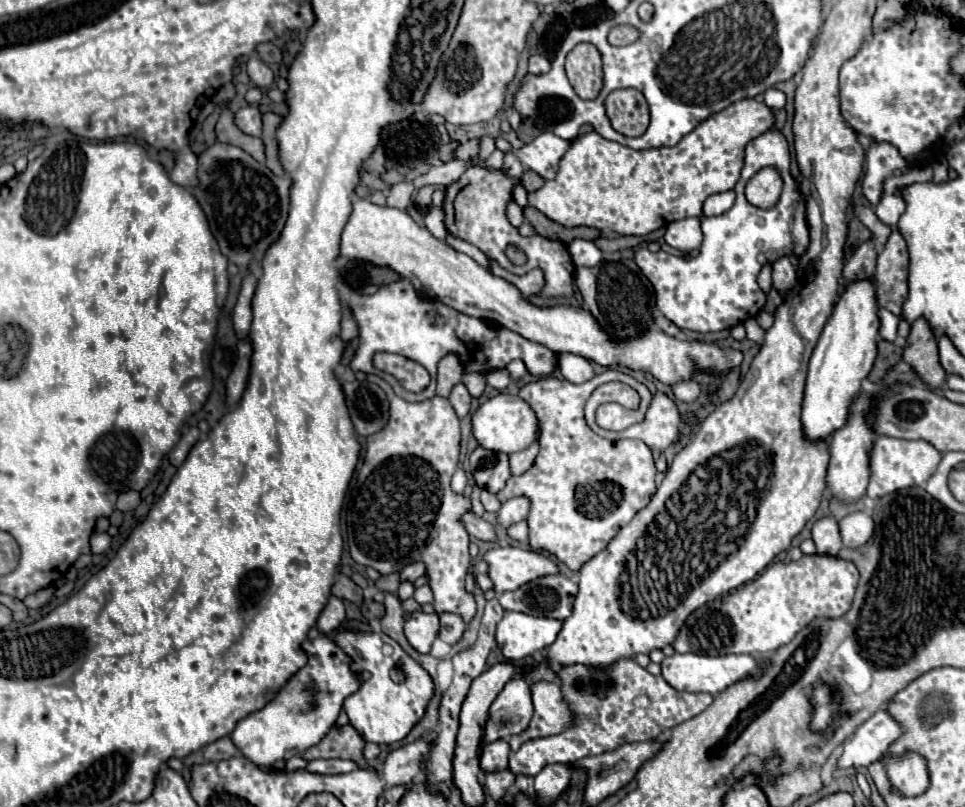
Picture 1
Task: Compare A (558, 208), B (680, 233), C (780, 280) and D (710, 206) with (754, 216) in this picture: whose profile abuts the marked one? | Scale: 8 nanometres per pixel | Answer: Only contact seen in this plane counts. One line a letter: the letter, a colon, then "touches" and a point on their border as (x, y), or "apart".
A: touches (743, 154)
B: touches (701, 232)
C: touches (782, 255)
D: touches (726, 210)

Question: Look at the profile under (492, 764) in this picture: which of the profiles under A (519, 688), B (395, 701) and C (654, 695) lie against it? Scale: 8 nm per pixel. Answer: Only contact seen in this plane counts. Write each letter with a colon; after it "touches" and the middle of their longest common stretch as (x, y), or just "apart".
A: touches (496, 739)
B: apart
C: touches (507, 760)

